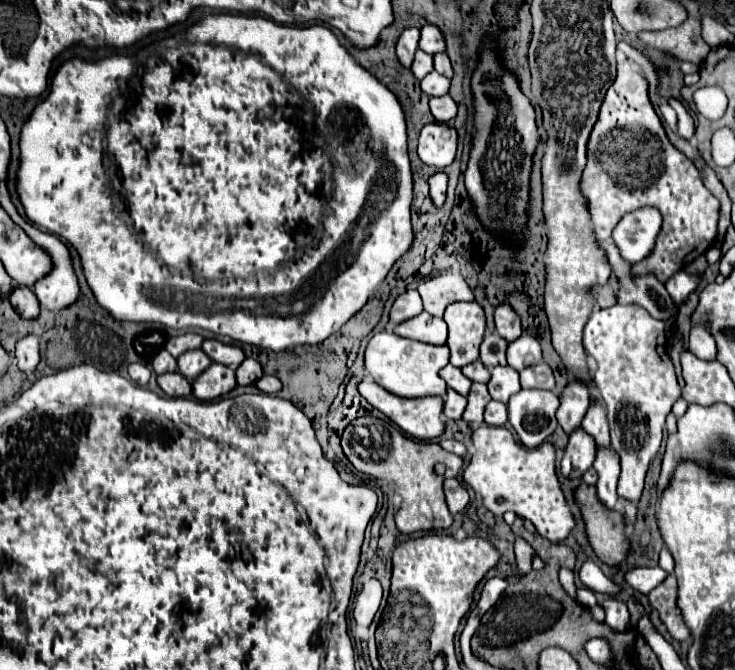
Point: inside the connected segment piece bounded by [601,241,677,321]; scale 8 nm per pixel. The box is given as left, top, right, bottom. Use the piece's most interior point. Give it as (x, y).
(646, 291)

